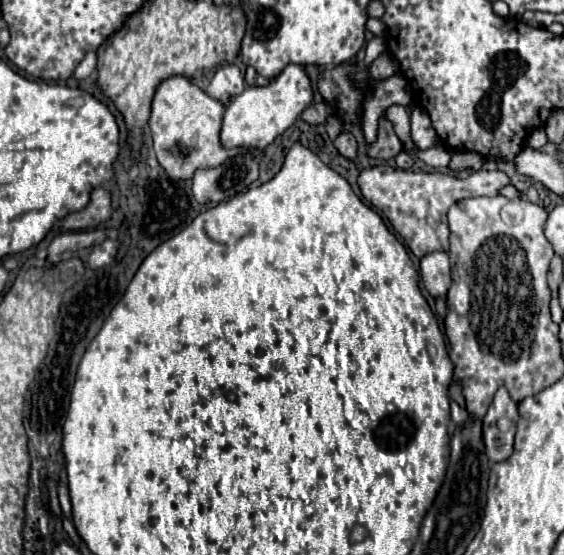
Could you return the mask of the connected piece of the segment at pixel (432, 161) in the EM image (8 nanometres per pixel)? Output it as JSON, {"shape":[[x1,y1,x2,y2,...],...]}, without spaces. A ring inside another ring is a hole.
{"shape":[[436,146,432,150,426,150,426,152,420,152,416,150,418,158,424,160,428,166,432,168,440,168,440,170,446,170,448,164,450,164,450,158,452,158,452,150,444,148,444,146]]}

